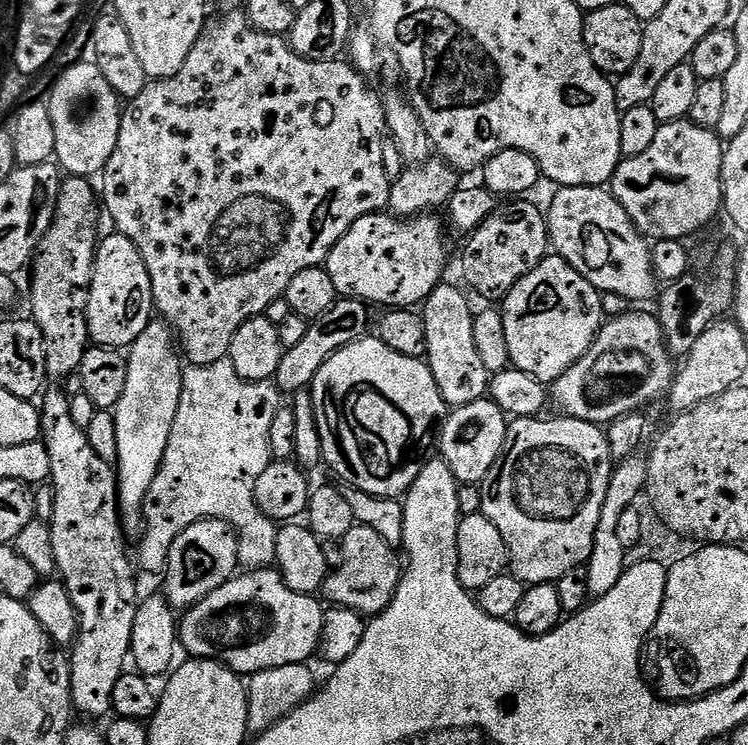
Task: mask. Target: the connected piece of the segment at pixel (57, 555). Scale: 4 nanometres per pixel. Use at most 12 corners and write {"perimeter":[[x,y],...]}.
{"perimeter":[[63,391],[39,405],[72,707],[107,717],[138,603],[118,472]]}

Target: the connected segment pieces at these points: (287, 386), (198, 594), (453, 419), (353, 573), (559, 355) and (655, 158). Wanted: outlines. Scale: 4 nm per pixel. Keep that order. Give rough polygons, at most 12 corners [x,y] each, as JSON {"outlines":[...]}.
{"outlines":[[[340,298],[285,351],[274,383],[303,392],[339,348],[365,339],[369,305]],[[224,520],[194,522],[170,546],[162,594],[187,610],[237,575]],[[491,398],[453,407],[438,456],[457,484],[480,486],[501,463],[510,420]],[[361,524],[340,544],[324,581],[333,605],[377,616],[402,564]],[[549,254],[502,301],[511,367],[551,385],[605,323]],[[661,124],[612,196],[649,238],[683,240],[724,207],[725,141]]]}

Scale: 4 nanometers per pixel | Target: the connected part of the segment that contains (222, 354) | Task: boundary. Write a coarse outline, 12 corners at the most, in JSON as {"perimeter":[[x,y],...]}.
{"perimeter":[[243,11],[102,208],[189,365],[384,212],[381,93]]}

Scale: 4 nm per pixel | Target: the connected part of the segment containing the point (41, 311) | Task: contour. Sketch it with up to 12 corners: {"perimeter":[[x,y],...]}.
{"perimeter":[[61,183],[36,249],[31,319],[54,381],[90,347],[98,192]]}

